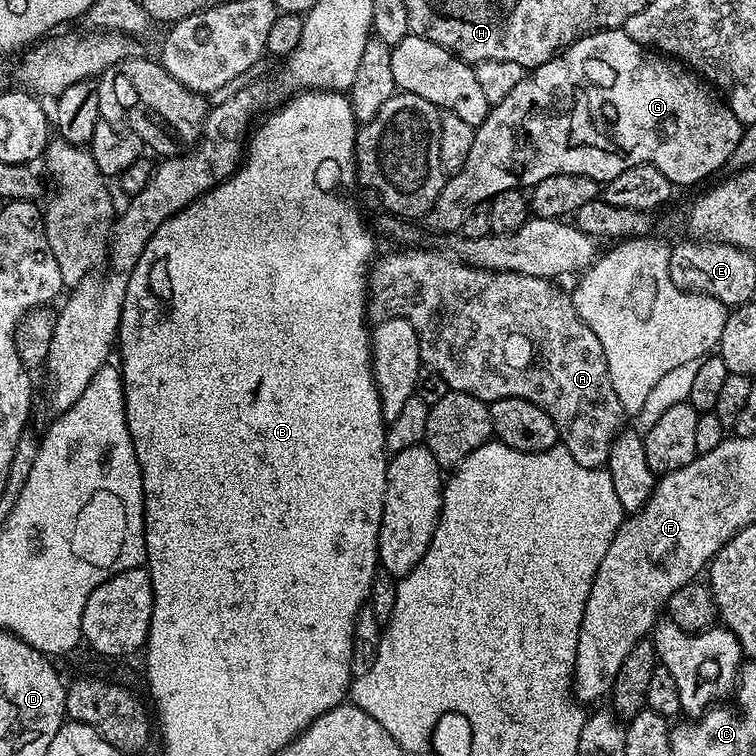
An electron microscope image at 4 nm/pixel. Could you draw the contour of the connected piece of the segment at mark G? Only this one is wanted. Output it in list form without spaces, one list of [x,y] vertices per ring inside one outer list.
[[[605,28],[598,32],[589,32],[567,48],[557,51],[556,55],[545,64],[531,69],[530,74],[525,75],[524,80],[518,82],[518,86],[514,86],[510,94],[506,94],[506,98],[502,98],[502,102],[491,105],[488,109],[488,117],[481,124],[475,125],[474,143],[470,145],[466,166],[462,166],[462,170],[451,173],[450,183],[454,186],[498,186],[500,192],[511,188],[528,190],[533,184],[542,182],[542,178],[550,178],[554,174],[574,174],[597,182],[607,182],[618,178],[622,170],[630,170],[630,166],[649,164],[662,170],[662,174],[666,174],[666,178],[670,178],[674,186],[696,184],[699,180],[714,175],[723,164],[727,165],[731,161],[744,129],[745,125],[741,124],[739,118],[729,110],[727,103],[699,75],[693,74],[683,63],[634,42],[634,38],[630,38],[619,28]]]

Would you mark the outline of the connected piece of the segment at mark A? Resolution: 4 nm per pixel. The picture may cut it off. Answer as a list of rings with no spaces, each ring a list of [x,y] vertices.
[[[409,247],[404,252],[392,252],[389,256],[381,255],[379,259],[371,265],[368,278],[368,318],[369,321],[379,322],[390,318],[406,318],[410,326],[418,334],[418,346],[420,347],[420,363],[427,371],[442,374],[442,378],[453,392],[465,392],[474,398],[491,402],[502,398],[522,398],[534,402],[554,422],[554,426],[560,432],[559,443],[578,462],[587,468],[604,468],[608,462],[610,446],[614,438],[622,430],[620,424],[626,420],[624,407],[618,402],[618,394],[614,394],[614,386],[610,386],[610,374],[606,366],[606,354],[602,350],[602,342],[598,342],[594,330],[582,322],[582,318],[576,312],[576,307],[572,305],[572,297],[567,291],[555,288],[551,279],[543,276],[523,276],[517,272],[491,272],[485,268],[475,268],[473,264],[465,264],[459,258],[451,255],[443,256],[440,252],[427,252],[424,248]]]

